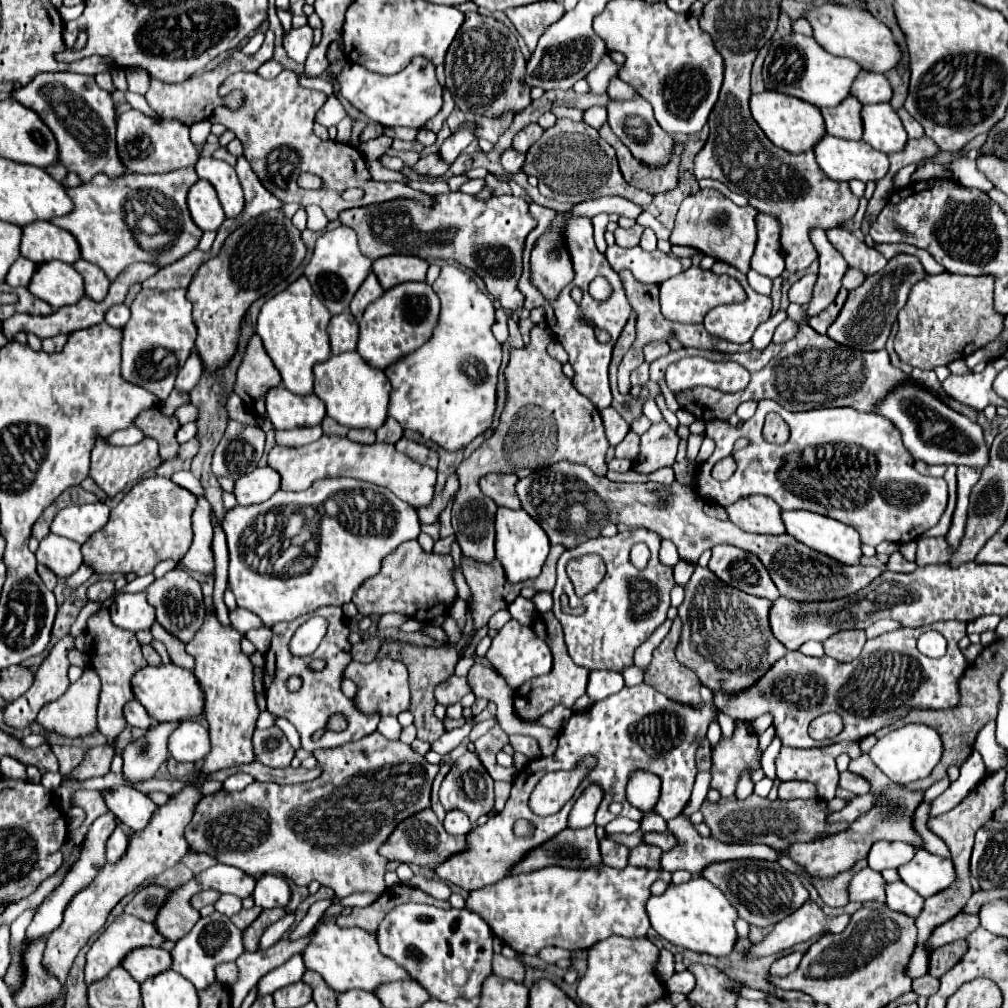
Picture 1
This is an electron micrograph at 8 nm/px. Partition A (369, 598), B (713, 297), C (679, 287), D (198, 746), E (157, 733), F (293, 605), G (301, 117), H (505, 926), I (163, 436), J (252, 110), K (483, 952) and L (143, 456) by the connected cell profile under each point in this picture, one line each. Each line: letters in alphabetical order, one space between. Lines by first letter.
A
B C
D
E
F
G J
H
I
K
L

